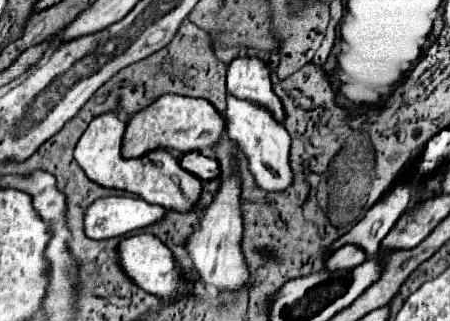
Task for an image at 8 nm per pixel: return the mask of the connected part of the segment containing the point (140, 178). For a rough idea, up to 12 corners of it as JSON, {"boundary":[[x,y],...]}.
{"boundary":[[96,116],[74,150],[102,188],[176,212],[192,210],[200,180],[178,156],[120,154],[128,116]]}

